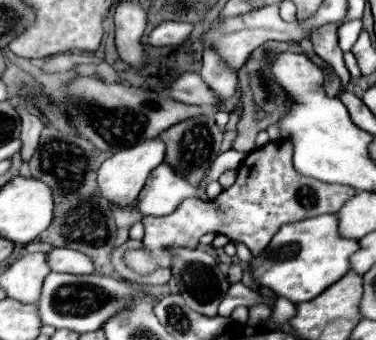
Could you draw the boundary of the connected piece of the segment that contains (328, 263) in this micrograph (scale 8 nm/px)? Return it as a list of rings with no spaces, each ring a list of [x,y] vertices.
[[[320,215],[282,225],[266,251],[252,259],[250,271],[258,285],[272,289],[292,303],[302,303],[318,297],[324,289],[342,279],[350,269],[350,257],[358,249],[358,241],[350,241],[338,233],[338,215]]]

